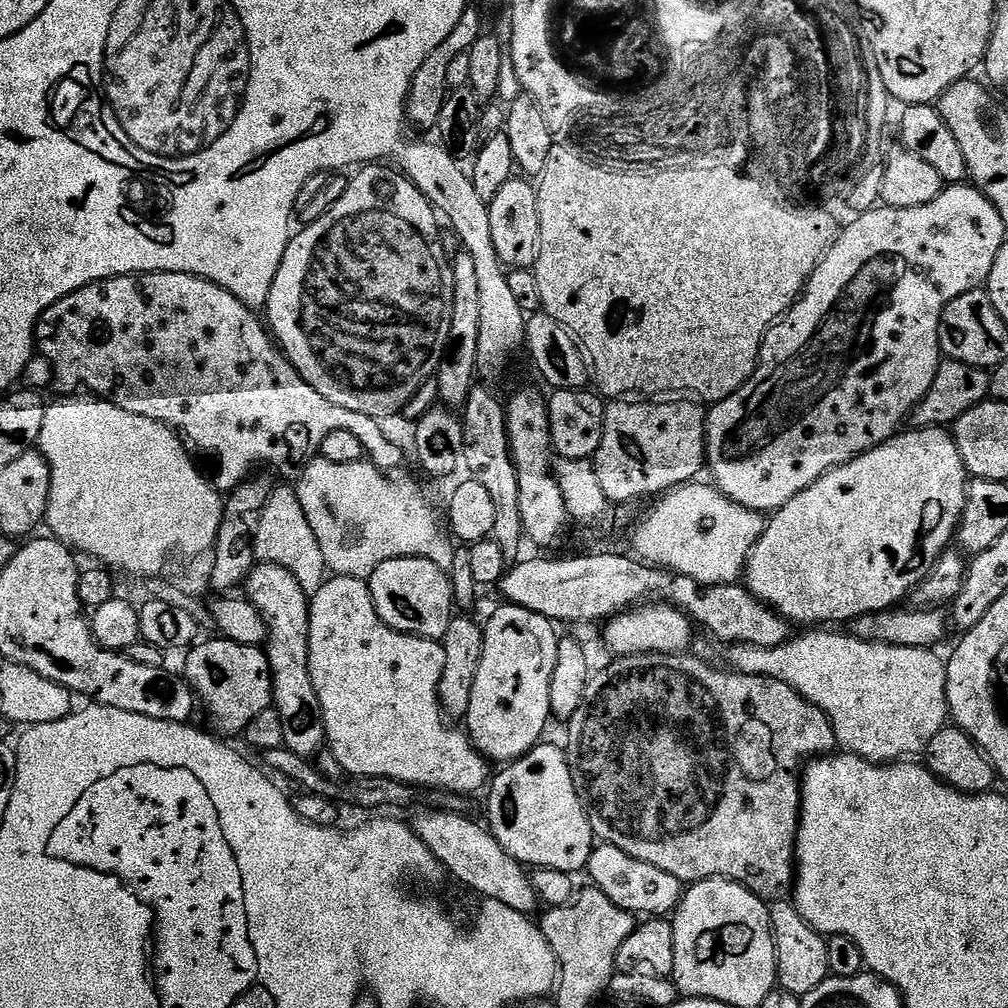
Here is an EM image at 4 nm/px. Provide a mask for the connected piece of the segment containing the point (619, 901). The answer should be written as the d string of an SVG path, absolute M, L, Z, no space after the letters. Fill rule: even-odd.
M603 842L593 847L586 876L592 879L589 881L594 887L610 898L610 902L614 902L614 906L633 914L645 912L643 915L648 918L667 917L679 905L682 895L681 880L666 874L666 870L658 870L658 866L650 866L650 862L630 858L630 854L626 854L626 850L618 850L618 846Z

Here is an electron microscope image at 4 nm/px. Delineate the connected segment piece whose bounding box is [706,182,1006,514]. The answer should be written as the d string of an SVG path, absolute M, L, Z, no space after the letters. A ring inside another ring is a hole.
M971 183L949 184L944 191L938 194L938 198L934 198L934 202L926 202L926 206L910 206L909 208L889 208L887 206L877 206L871 208L869 212L861 212L847 225L841 227L840 235L830 246L830 250L818 262L818 266L814 270L814 274L808 279L808 285L804 287L803 293L792 309L773 324L772 329L764 336L764 344L760 347L760 361L756 364L756 369L751 378L746 381L742 387L734 394L730 394L724 400L713 403L710 411L706 416L706 468L712 477L711 483L716 487L723 496L730 497L734 502L738 502L738 506L749 508L752 512L761 514L771 514L777 512L782 506L786 506L786 502L790 502L790 498L794 498L798 494L802 494L802 490L806 490L806 486L810 486L818 478L822 478L824 472L828 472L831 468L837 468L843 464L849 464L856 456L861 456L863 452L869 452L870 449L876 448L880 444L886 443L891 436L897 435L901 431L903 420L907 421L912 413L916 410L916 405L922 402L922 398L926 398L926 394L930 390L930 386L934 382L936 372L942 363L942 353L940 351L940 319L942 318L942 310L946 306L950 306L950 302L954 302L954 298L958 298L962 294L972 292L976 288L981 287L987 281L990 270L994 266L994 258L998 258L998 250L1006 243L1006 226L1002 222L1002 218L998 214L998 210L989 202L980 192L980 189Z

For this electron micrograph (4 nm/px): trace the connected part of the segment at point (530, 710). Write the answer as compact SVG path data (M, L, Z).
M504 602L501 605L501 608L489 618L488 624L486 620L483 625L484 653L482 654L482 662L478 666L478 678L474 678L474 694L470 694L470 710L466 717L466 725L468 724L468 728L466 727L467 739L480 751L481 756L489 762L495 762L495 760L504 760L500 762L518 760L520 757L525 756L531 748L541 743L543 736L540 735L543 734L544 727L547 726L548 720L550 721L552 716L552 711L550 710L550 678L554 678L554 662L558 662L558 646L561 642L561 637L559 635L556 636L557 625L542 614L534 614L517 604Z

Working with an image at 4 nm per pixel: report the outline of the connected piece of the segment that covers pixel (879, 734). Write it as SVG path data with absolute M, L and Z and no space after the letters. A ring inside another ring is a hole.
M808 630L805 636L793 635L782 646L763 648L733 644L727 649L733 669L744 676L769 676L786 682L802 698L822 710L832 723L836 743L845 753L860 756L873 764L890 764L905 758L916 758L927 748L930 738L946 727L948 710L948 669L930 648L871 644L851 634L839 636L832 630Z

